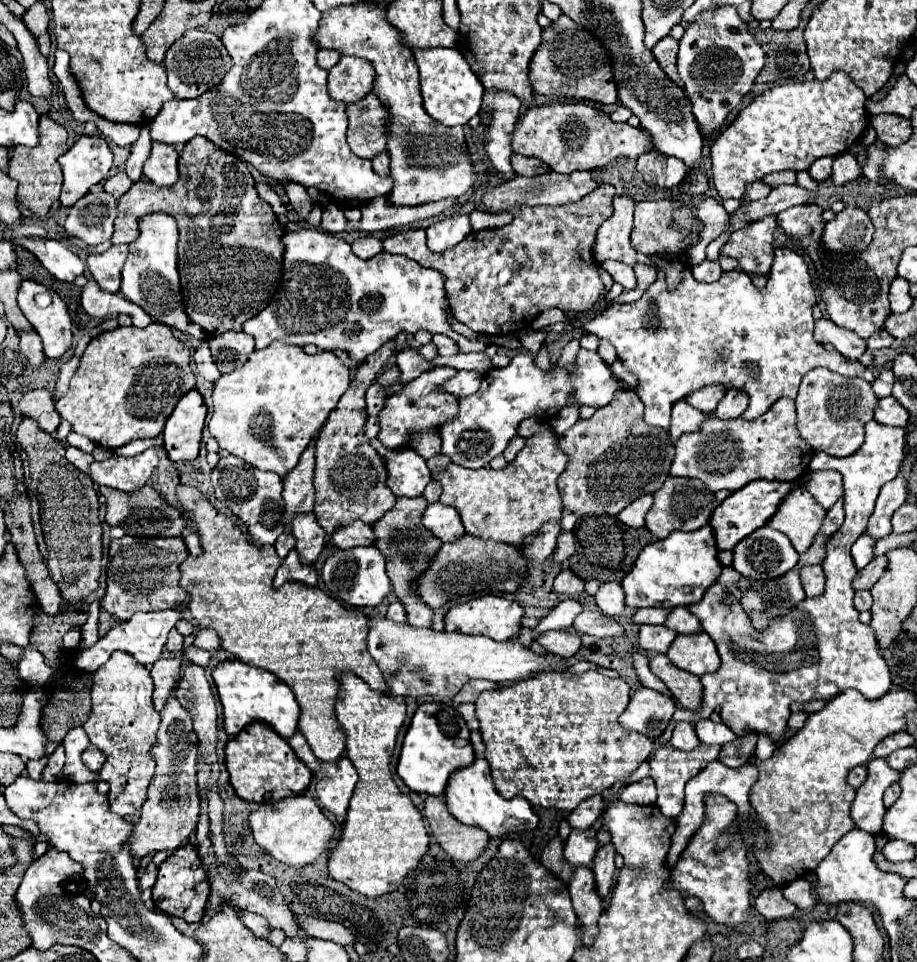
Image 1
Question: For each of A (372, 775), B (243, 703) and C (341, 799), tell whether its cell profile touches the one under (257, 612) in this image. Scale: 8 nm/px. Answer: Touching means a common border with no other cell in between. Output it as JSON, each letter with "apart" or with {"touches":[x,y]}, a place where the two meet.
{"A":{"touches":[336,698]},"B":{"touches":[278,679]},"C":{"touches":[332,760]}}

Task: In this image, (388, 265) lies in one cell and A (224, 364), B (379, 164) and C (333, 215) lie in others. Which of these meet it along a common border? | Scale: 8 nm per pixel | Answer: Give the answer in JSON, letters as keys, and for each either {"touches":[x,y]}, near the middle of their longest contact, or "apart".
{"A":{"touches":[252,337]},"B":"apart","C":{"touches":[328,231]}}

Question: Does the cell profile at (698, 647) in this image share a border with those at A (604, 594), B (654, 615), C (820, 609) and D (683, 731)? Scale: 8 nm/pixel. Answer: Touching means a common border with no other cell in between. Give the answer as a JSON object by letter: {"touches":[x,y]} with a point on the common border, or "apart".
{"A":"apart","B":"apart","C":{"touches":[716,651]},"D":"apart"}

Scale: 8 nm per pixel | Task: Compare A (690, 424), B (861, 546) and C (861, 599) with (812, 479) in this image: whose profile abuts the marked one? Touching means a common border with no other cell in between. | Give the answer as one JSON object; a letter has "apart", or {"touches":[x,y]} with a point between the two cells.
{"A":"apart","B":"apart","C":"apart"}

